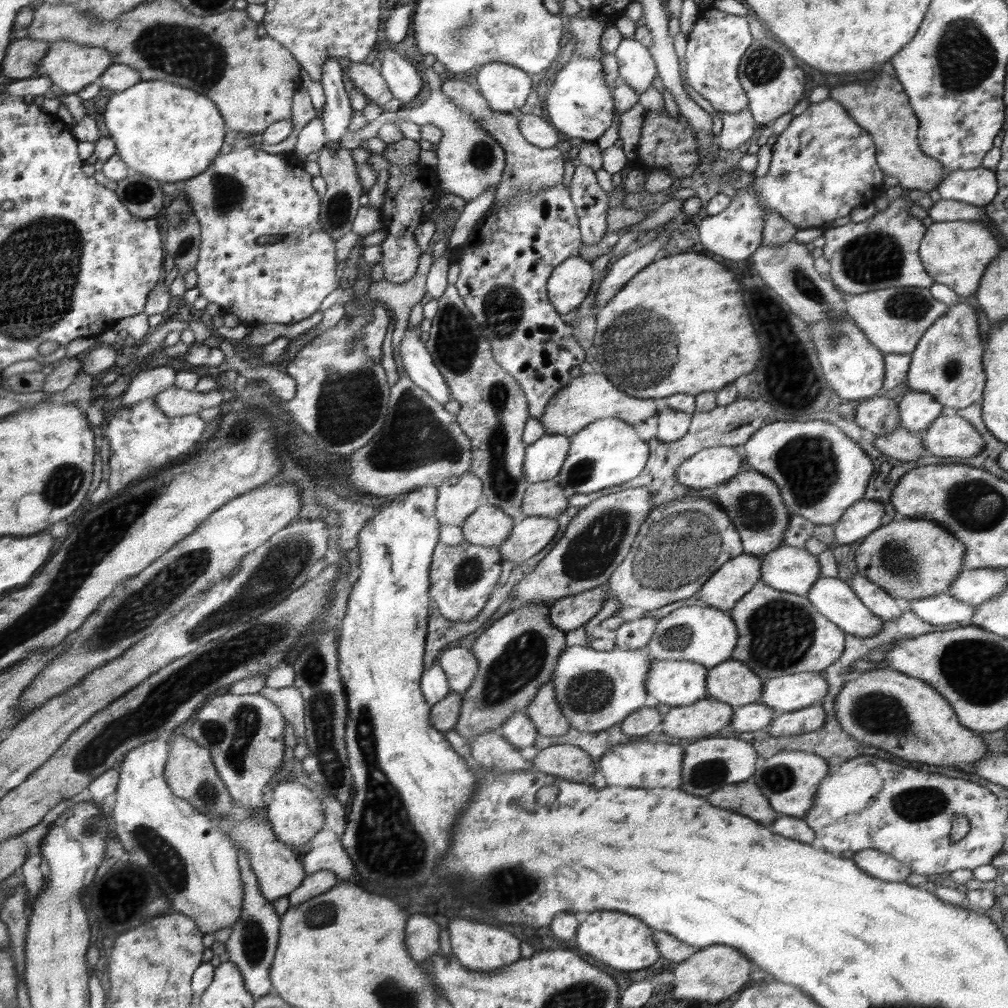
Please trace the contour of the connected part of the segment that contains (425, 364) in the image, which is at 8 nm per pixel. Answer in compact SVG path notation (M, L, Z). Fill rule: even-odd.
M419 326L406 329L400 344L400 356L406 374L420 385L434 400L437 407L451 400L448 385L427 350L427 343L421 340Z

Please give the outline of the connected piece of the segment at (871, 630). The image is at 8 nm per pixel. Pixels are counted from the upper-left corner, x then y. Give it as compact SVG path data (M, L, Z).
M822 577L818 579L814 586L805 595L808 600L817 608L823 617L833 621L847 634L866 638L874 636L883 628L883 620L873 613L862 600L858 600L858 595L852 592L852 587L839 578Z

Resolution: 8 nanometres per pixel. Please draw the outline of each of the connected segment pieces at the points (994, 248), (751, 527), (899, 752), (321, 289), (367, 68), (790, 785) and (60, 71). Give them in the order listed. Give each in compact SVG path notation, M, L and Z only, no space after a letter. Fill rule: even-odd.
M952 220L932 223L920 241L918 254L925 272L936 283L946 285L959 298L968 296L969 299L978 291L986 267L997 258L1001 249L999 241L985 224L977 221Z
M742 471L732 479L720 484L712 500L726 511L729 519L737 527L744 542L744 553L764 556L783 544L788 528L790 512L784 504L778 485L761 472Z
M892 668L853 674L834 701L837 719L855 740L904 760L936 766L974 765L988 752L980 735L963 727L951 704L927 682Z
M252 143L248 147L242 148L242 150L228 149L227 152L224 152L224 155L218 156L216 160L213 160L209 168L210 172L204 172L202 176L187 179L185 187L180 188L179 192L187 198L187 201L197 215L197 219L201 223L200 258L197 260L195 268L197 288L200 290L200 295L208 300L208 302L220 306L223 311L230 310L242 322L256 327L268 323L290 325L309 319L318 310L318 306L322 304L324 298L332 290L338 288L336 260L334 260L336 246L334 246L334 238L321 228L320 196L312 188L312 175L303 169L302 162L296 156L296 152L270 154L262 149L254 149Z
M351 62L346 74L355 88L369 96L376 104L384 105L393 99L393 92L373 65Z
M778 752L772 758L757 759L757 773L751 777L754 785L769 798L769 804L783 815L804 818L814 806L822 782L829 776L830 765L824 757L806 752Z
M55 40L49 42L46 54L41 58L40 68L54 85L68 95L76 95L82 88L101 79L101 76L114 64L112 55L103 46L78 44L73 40Z

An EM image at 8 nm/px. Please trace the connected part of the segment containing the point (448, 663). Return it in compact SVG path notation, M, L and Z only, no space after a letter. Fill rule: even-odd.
M453 647L442 653L439 665L446 673L449 690L461 695L473 683L478 661L470 650L462 647Z

